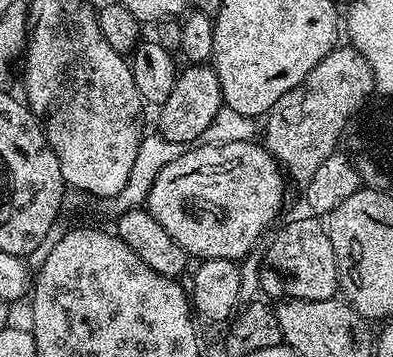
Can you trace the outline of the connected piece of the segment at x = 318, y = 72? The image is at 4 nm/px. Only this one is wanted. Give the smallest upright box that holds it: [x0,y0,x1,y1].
[264,47,375,183]

